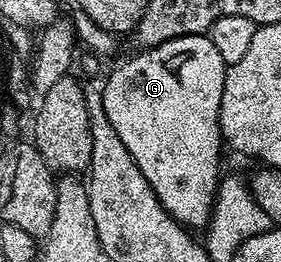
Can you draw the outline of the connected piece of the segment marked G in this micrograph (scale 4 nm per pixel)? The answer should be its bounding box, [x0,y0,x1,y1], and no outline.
[101,34,227,228]

